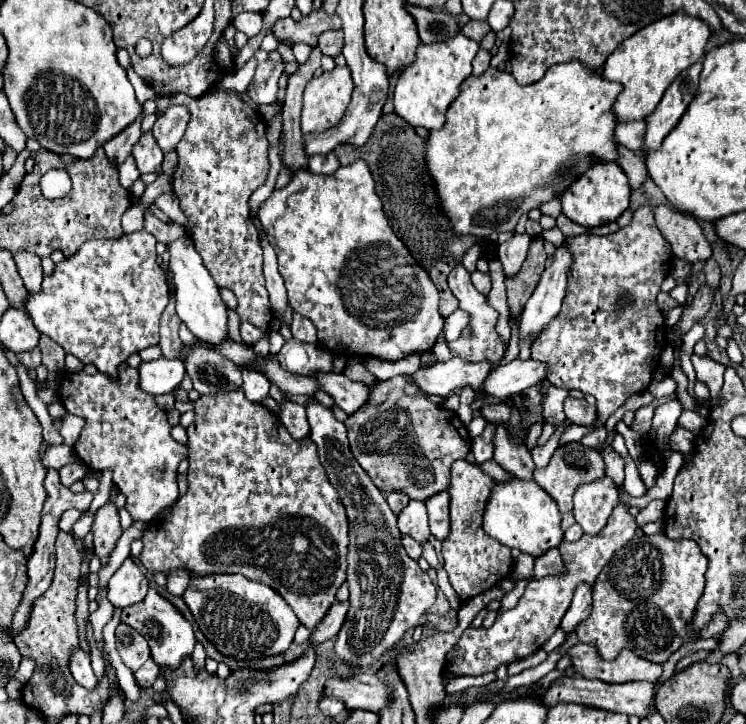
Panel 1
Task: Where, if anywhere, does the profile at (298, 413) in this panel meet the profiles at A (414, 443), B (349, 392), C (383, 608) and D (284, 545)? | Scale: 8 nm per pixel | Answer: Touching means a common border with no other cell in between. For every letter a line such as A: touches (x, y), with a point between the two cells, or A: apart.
A: apart
B: apart
C: touches (307, 421)
D: touches (288, 432)

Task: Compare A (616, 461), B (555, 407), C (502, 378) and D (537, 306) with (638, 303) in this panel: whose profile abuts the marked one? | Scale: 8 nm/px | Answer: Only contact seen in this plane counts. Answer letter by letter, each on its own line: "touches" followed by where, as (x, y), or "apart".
A: apart
B: touches (557, 387)
C: touches (543, 364)
D: touches (565, 291)

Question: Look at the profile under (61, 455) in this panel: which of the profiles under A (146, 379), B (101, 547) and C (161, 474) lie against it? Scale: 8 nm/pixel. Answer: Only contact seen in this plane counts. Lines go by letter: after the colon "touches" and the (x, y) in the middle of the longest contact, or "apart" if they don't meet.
A: apart
B: apart
C: touches (73, 453)

